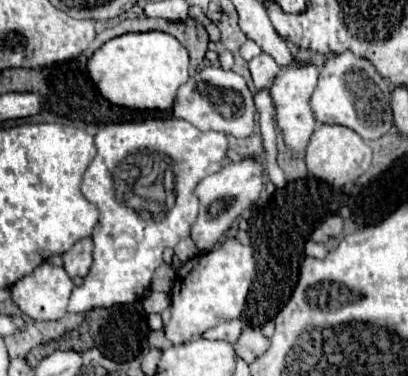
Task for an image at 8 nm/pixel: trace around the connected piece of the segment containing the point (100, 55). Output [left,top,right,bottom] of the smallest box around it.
[86,31,188,109]

